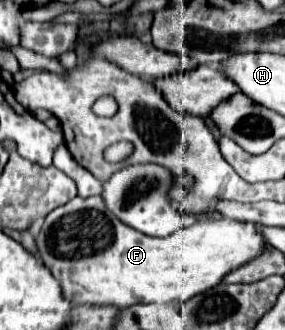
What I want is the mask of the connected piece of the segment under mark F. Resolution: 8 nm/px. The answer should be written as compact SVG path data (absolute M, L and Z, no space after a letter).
M74 197L62 207L56 207L46 215L40 233L36 235L36 243L42 255L44 265L54 273L54 277L62 283L62 293L70 299L72 305L118 305L130 307L138 303L172 303L172 301L188 301L190 297L212 289L222 283L226 275L248 265L256 257L260 257L268 245L266 237L246 221L234 219L218 219L218 221L198 221L190 227L182 227L170 237L158 239L142 235L132 227L124 225L110 213L100 197Z

